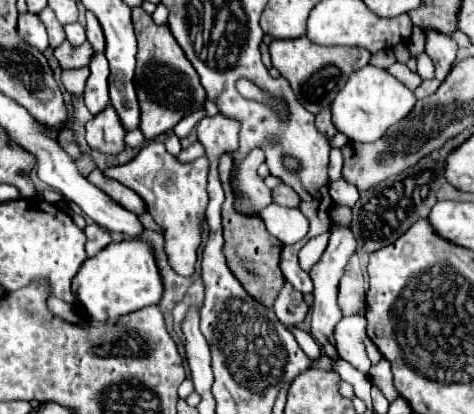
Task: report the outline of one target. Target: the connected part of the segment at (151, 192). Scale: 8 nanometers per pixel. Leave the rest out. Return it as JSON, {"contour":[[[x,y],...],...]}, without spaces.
{"contour":[[[149,142],[147,146],[141,148],[141,152],[127,164],[123,166],[111,166],[107,170],[103,170],[103,174],[107,178],[113,178],[121,184],[125,184],[127,188],[135,190],[145,202],[147,202],[147,210],[153,216],[153,220],[165,230],[165,252],[169,256],[169,264],[173,266],[173,270],[181,276],[191,276],[195,270],[195,260],[197,260],[197,248],[201,242],[201,224],[203,224],[203,214],[207,208],[207,158],[201,156],[189,164],[181,164],[177,162],[175,156],[171,156],[163,142]]]}

